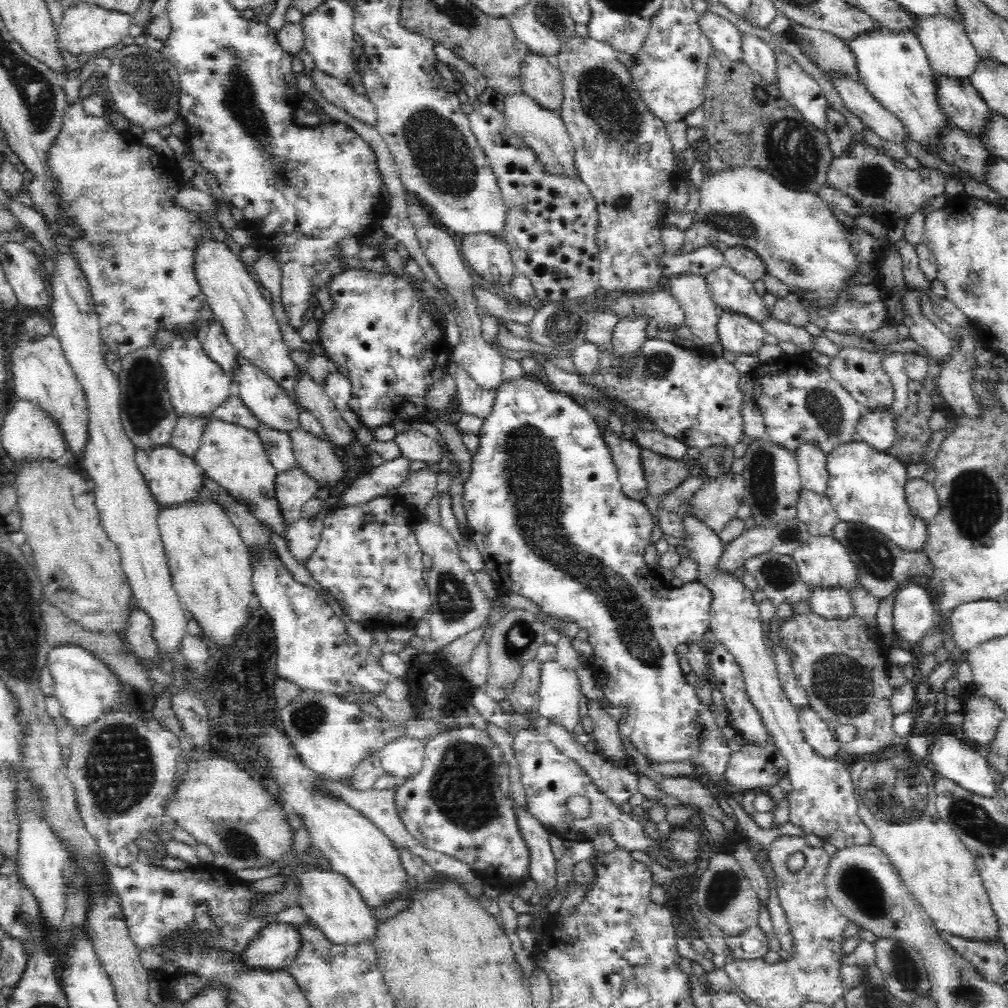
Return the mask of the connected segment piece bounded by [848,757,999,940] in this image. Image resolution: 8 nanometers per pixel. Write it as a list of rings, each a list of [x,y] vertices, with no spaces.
[[[894,758],[883,761],[860,761],[848,767],[855,787],[857,813],[870,829],[871,844],[880,848],[897,868],[898,874],[914,900],[932,919],[939,933],[984,940],[999,934],[974,858],[958,835],[935,807],[932,768],[924,766],[924,776],[914,762]]]

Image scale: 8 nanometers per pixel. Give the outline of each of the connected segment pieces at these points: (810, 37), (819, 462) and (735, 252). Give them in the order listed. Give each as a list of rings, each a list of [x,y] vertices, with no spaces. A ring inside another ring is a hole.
[[[791,21],[791,31],[802,37],[802,41],[812,41],[813,52],[817,54],[817,60],[823,68],[835,70],[835,72],[845,72],[848,76],[858,79],[858,71],[854,64],[854,56],[850,49],[846,48],[842,39],[828,33],[805,26]]]
[[[804,440],[794,448],[798,463],[801,488],[806,488],[816,494],[825,494],[826,453],[815,442]]]
[[[744,246],[729,247],[723,253],[725,264],[734,269],[738,274],[754,283],[767,274],[766,263],[752,249]]]

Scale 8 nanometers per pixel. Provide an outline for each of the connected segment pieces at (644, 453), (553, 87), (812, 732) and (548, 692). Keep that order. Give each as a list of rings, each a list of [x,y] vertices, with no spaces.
[[[642,448],[638,457],[646,481],[646,492],[655,499],[674,491],[689,474],[685,460],[662,456],[649,448]]]
[[[528,48],[519,65],[522,91],[544,108],[560,111],[563,102],[563,78],[559,69],[550,65],[548,56]]]
[[[814,710],[799,713],[799,726],[805,742],[821,759],[831,761],[840,750],[840,742]]]
[[[548,660],[548,662],[540,664],[539,681],[539,691],[537,693],[540,716],[550,719],[556,725],[561,725],[572,734],[573,729],[580,721],[579,699],[581,690],[576,672],[565,669],[558,661]]]

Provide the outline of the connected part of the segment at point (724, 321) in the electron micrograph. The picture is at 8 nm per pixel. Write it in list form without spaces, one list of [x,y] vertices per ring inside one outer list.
[[[728,309],[718,312],[716,320],[718,342],[735,355],[754,354],[764,344],[765,334],[753,318]]]

